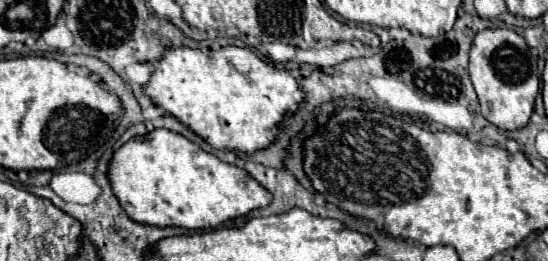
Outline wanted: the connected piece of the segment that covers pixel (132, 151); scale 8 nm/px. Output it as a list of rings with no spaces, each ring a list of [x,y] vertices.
[[[153,129],[145,137],[133,137],[115,149],[109,161],[109,183],[113,183],[113,193],[133,221],[193,231],[213,229],[255,207],[265,207],[273,199],[247,171],[219,161],[169,129]]]

